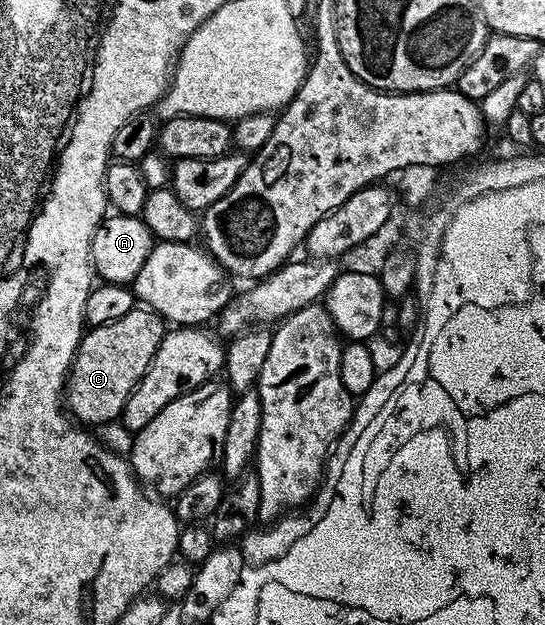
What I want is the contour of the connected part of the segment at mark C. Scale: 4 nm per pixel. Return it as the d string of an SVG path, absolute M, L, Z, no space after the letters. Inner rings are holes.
M135 308L128 316L112 320L112 324L87 329L74 352L74 362L68 367L64 402L69 413L79 423L91 427L117 419L126 409L126 401L137 388L148 364L152 364L152 356L156 356L156 348L160 348L167 329L162 317L149 308Z

